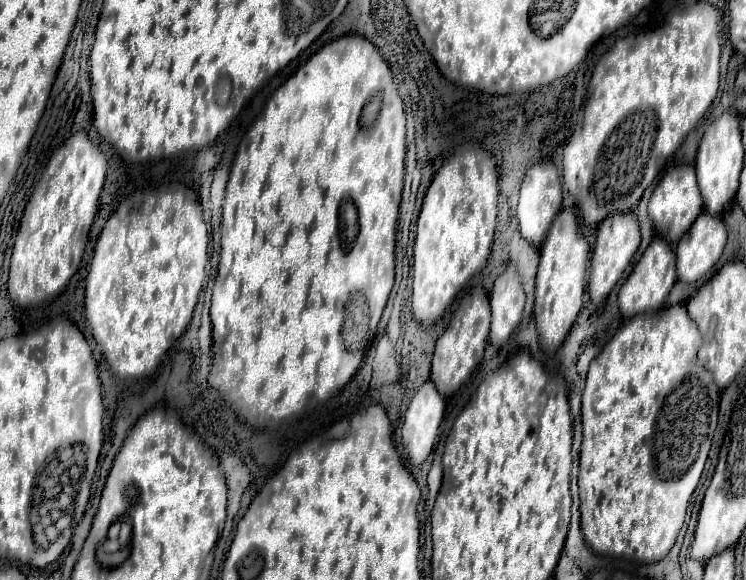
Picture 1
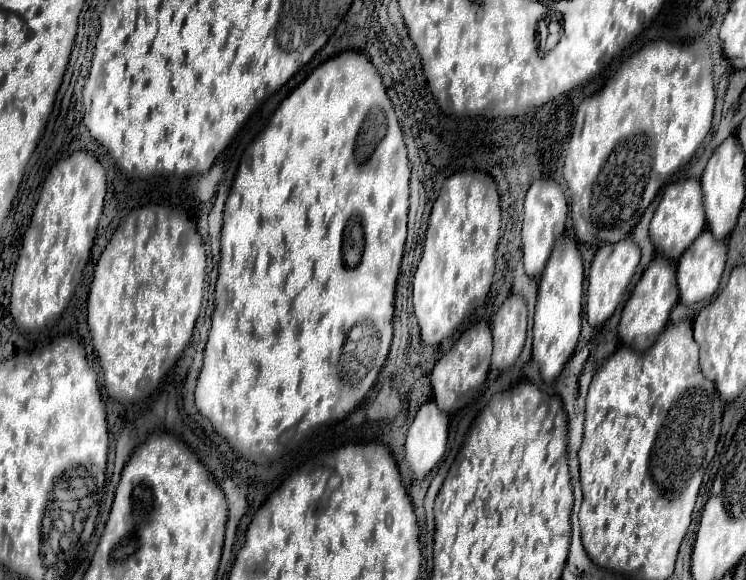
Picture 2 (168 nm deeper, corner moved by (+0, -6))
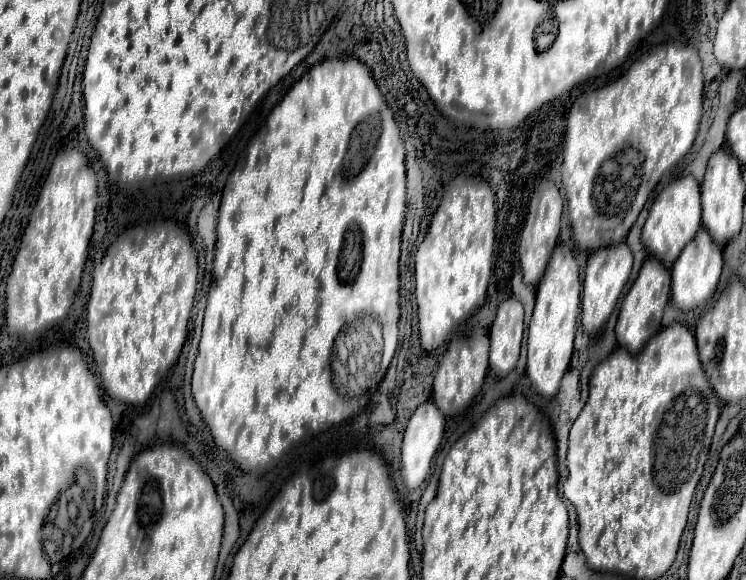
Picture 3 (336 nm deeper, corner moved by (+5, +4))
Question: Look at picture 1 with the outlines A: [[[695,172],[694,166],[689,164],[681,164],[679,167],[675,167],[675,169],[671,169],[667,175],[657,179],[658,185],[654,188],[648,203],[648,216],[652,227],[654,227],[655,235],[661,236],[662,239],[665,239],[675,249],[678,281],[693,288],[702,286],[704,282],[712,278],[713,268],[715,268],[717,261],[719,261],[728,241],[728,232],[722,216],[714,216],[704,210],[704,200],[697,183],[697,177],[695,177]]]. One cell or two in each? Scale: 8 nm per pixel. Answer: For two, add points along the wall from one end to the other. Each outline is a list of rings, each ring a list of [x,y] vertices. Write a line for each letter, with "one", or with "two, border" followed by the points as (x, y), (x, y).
A: two, border (703, 209), (688, 230), (678, 240), (675, 247)

